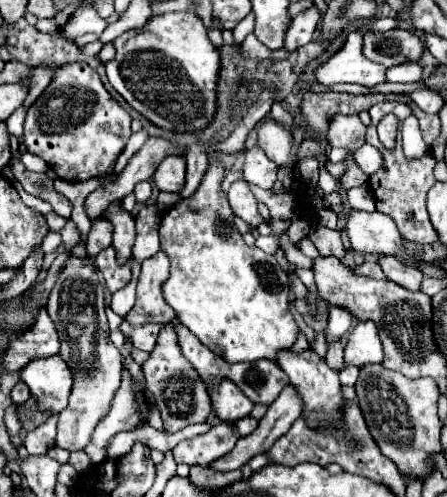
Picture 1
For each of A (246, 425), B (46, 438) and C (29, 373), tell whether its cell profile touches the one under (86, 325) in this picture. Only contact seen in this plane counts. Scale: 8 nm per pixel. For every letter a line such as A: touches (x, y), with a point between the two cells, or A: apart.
A: apart
B: touches (57, 429)
C: touches (72, 381)

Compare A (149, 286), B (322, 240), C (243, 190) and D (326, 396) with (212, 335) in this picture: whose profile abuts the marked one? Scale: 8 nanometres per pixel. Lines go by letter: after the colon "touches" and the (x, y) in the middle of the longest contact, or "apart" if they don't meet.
A: touches (163, 283)
B: apart
C: touches (230, 205)
D: touches (279, 351)

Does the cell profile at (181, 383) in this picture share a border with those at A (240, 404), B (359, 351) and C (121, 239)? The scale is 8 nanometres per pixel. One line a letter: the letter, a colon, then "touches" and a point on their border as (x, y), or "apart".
A: touches (209, 396)
B: apart
C: apart

